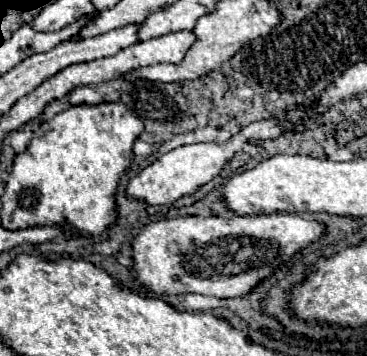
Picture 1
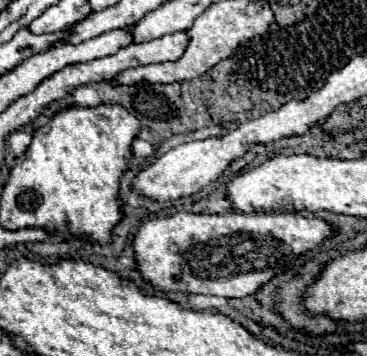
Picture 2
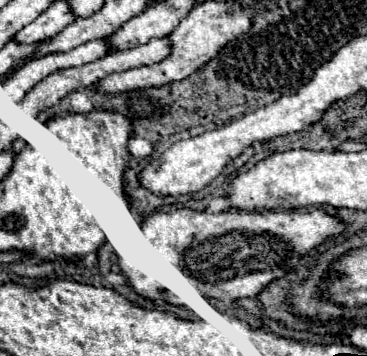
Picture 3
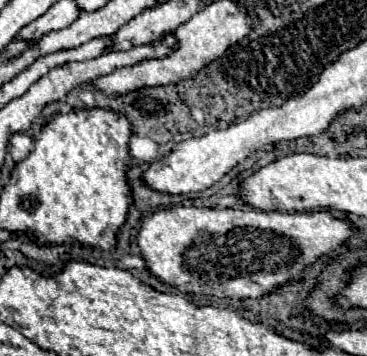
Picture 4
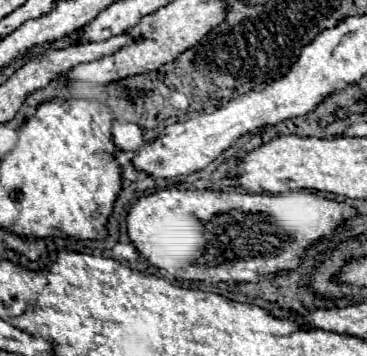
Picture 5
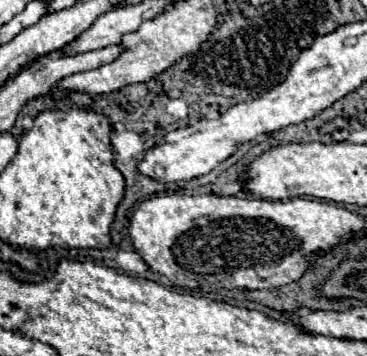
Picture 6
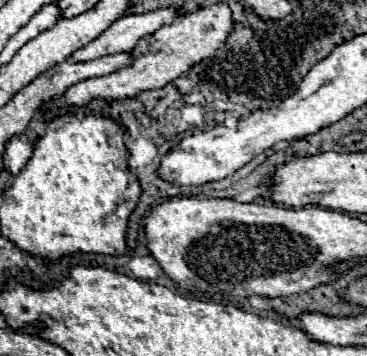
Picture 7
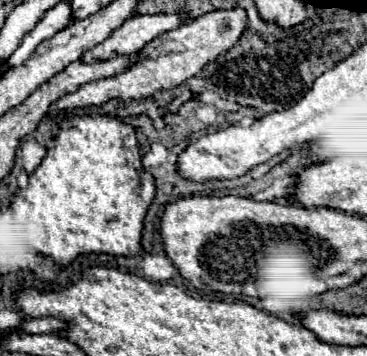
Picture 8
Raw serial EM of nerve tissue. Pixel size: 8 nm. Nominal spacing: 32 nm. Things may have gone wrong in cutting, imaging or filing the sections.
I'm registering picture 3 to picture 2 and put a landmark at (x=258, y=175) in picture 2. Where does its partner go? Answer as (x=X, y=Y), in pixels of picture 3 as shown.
(x=253, y=173)

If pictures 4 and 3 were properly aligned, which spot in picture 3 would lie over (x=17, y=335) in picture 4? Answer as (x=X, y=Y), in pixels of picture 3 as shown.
(x=8, y=355)

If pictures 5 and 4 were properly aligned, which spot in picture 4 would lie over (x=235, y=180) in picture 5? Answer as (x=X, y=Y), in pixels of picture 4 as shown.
(x=249, y=196)

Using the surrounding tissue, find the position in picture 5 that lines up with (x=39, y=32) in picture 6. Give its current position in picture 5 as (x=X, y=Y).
(x=39, y=25)

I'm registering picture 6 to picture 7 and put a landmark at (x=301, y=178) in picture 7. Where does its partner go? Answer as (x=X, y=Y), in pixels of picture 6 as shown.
(x=286, y=169)

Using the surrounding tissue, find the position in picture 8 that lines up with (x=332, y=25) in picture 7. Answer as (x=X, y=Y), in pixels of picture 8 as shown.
(x=348, y=28)

